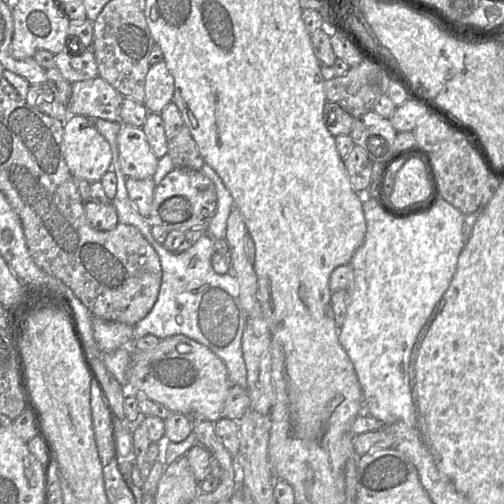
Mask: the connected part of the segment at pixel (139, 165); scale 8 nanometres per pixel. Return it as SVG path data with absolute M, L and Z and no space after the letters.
M123 124L117 137L119 163L127 178L136 180L153 177L158 166L142 127Z

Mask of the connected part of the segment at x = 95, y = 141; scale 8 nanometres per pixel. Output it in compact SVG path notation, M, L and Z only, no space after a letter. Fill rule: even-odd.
M72 115L64 122L64 156L73 177L100 182L111 169L112 152L94 120Z

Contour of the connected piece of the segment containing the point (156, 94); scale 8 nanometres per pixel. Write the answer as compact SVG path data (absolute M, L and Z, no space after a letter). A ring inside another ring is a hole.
M166 63L150 66L146 74L144 105L149 113L161 111L173 100L174 78Z

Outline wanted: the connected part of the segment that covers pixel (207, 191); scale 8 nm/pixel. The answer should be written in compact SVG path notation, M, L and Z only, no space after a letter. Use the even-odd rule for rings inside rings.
M174 168L156 186L150 215L151 224L167 231L178 229L206 229L217 210L217 193L214 183L200 170Z

